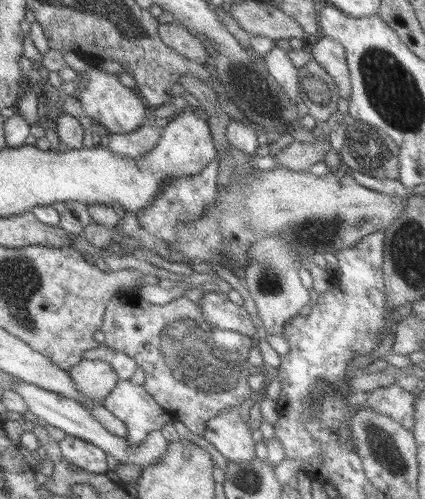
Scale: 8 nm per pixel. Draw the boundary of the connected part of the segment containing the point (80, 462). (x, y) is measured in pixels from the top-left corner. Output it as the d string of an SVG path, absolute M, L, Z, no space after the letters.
M65 436L58 442L59 453L66 462L86 474L105 474L106 455L81 438Z

